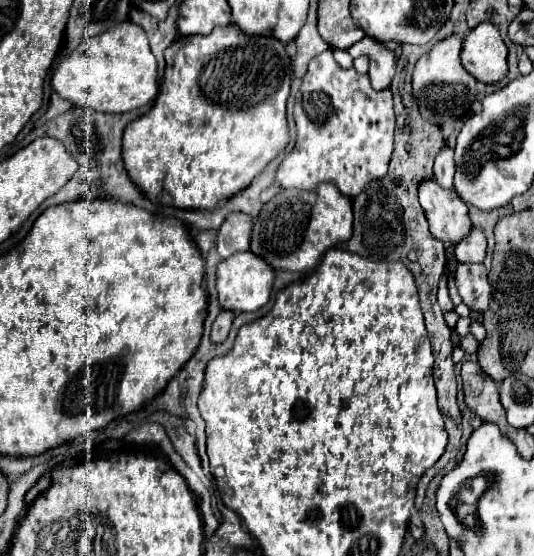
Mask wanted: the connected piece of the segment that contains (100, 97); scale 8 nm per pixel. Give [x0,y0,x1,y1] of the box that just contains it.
[52,22,158,114]

